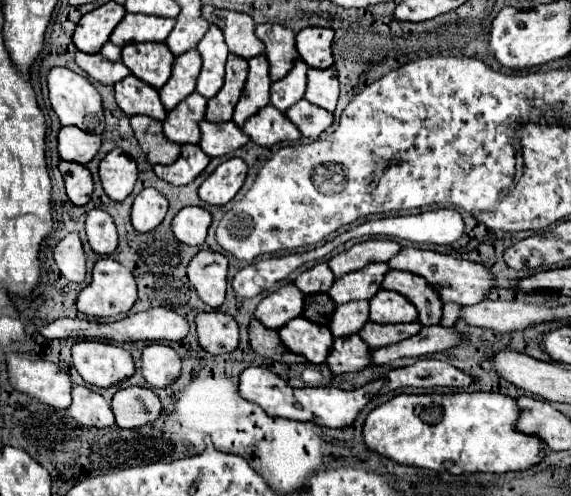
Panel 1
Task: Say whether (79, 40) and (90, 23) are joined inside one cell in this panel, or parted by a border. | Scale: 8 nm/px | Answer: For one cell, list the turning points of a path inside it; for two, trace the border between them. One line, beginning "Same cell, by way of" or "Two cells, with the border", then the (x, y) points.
Same cell, by way of (84, 32)

